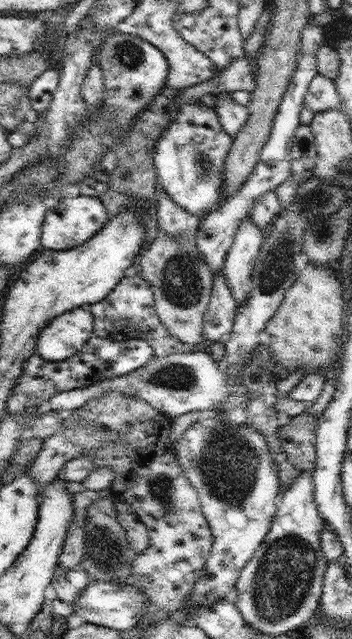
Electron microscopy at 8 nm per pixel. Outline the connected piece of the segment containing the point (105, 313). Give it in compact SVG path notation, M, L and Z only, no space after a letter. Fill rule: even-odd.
M140 274L133 277L124 276L116 287L102 301L87 307L94 319L93 335L100 339L106 338L114 342L130 339L142 339L154 349L154 357L168 357L174 353L186 353L198 347L194 344L182 343L182 340L170 335L157 315L153 289Z

